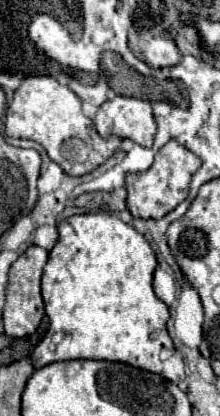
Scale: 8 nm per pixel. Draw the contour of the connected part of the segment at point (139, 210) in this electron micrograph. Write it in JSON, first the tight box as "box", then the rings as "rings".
{"box":[126,140,200,218],"rings":[[[170,140],[154,158],[154,164],[142,174],[128,174],[126,176],[126,190],[128,190],[128,210],[134,218],[162,218],[170,210],[174,210],[186,196],[190,188],[192,174],[200,168],[200,158],[186,150],[176,140]]]}

